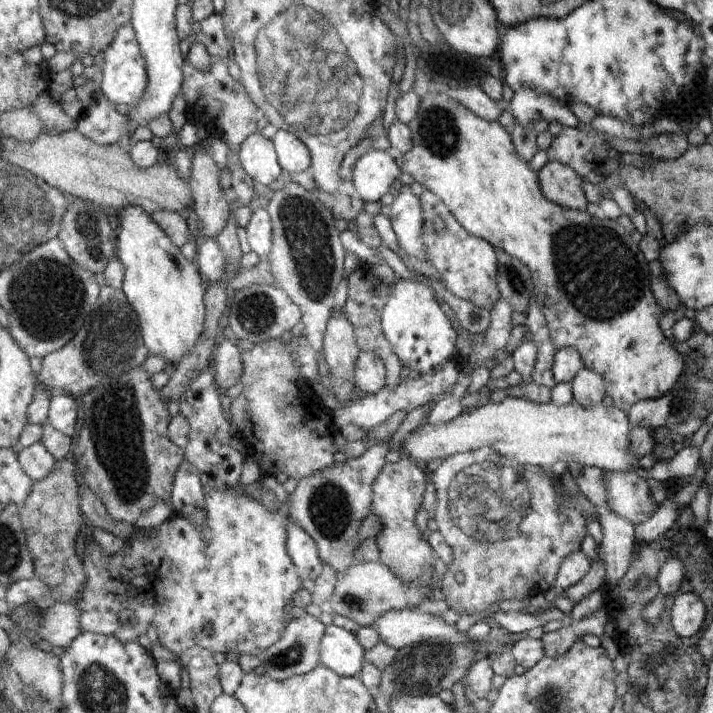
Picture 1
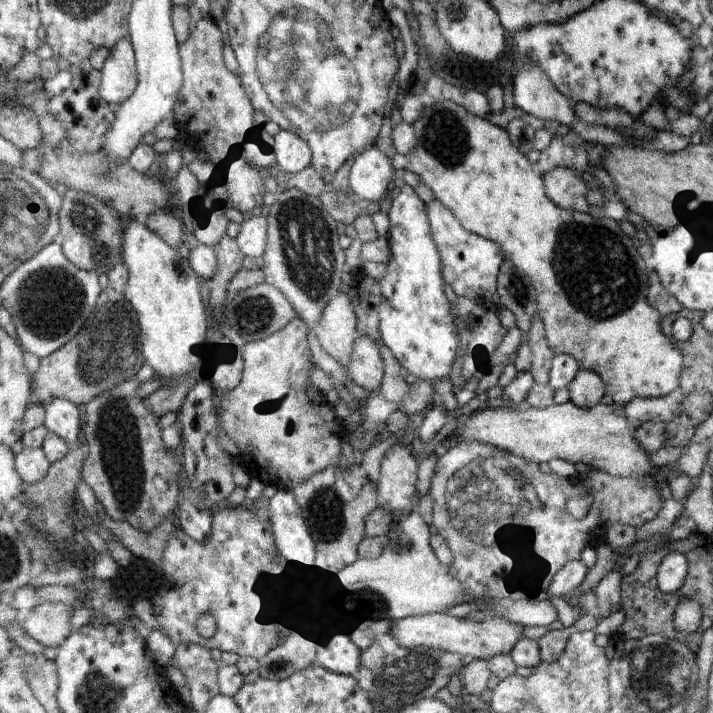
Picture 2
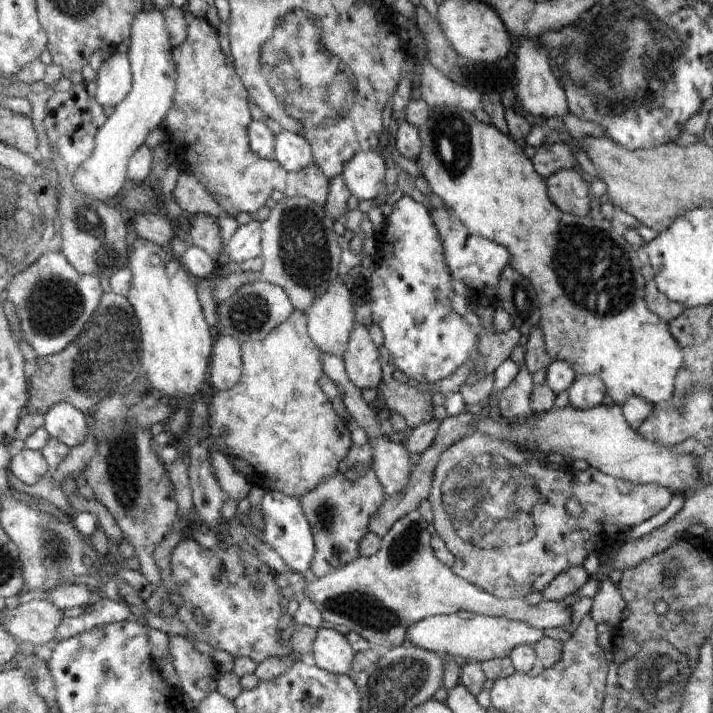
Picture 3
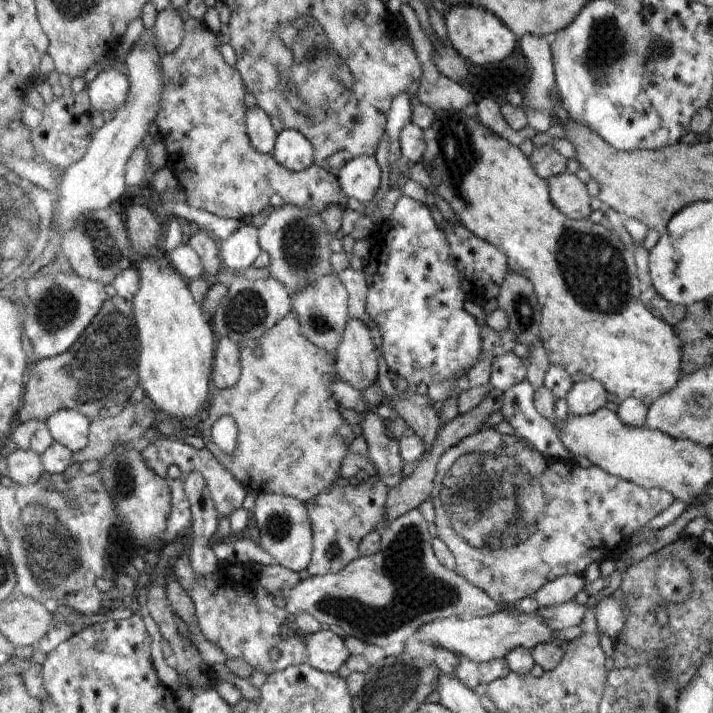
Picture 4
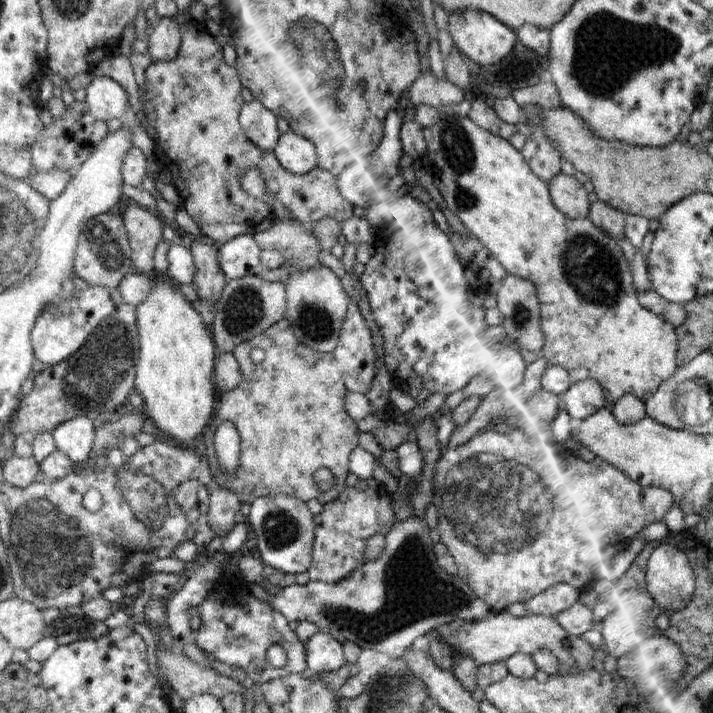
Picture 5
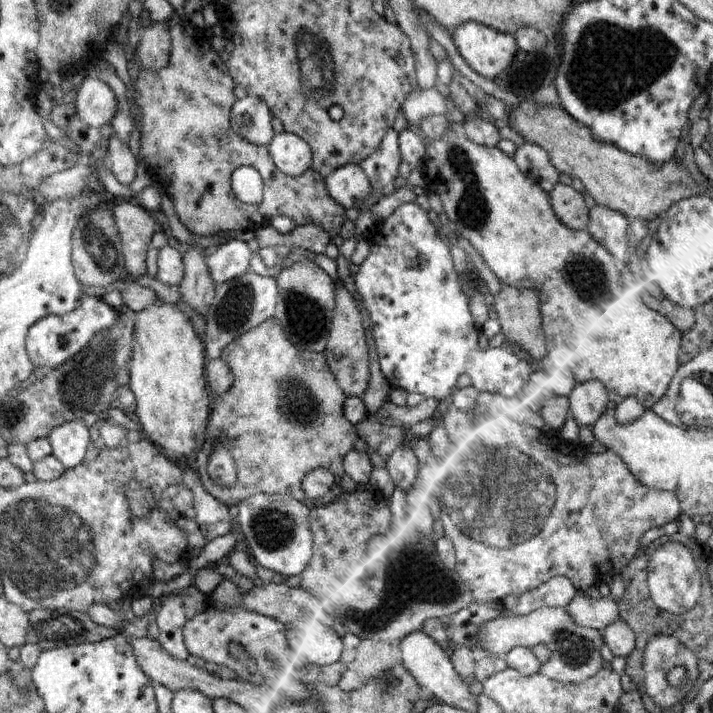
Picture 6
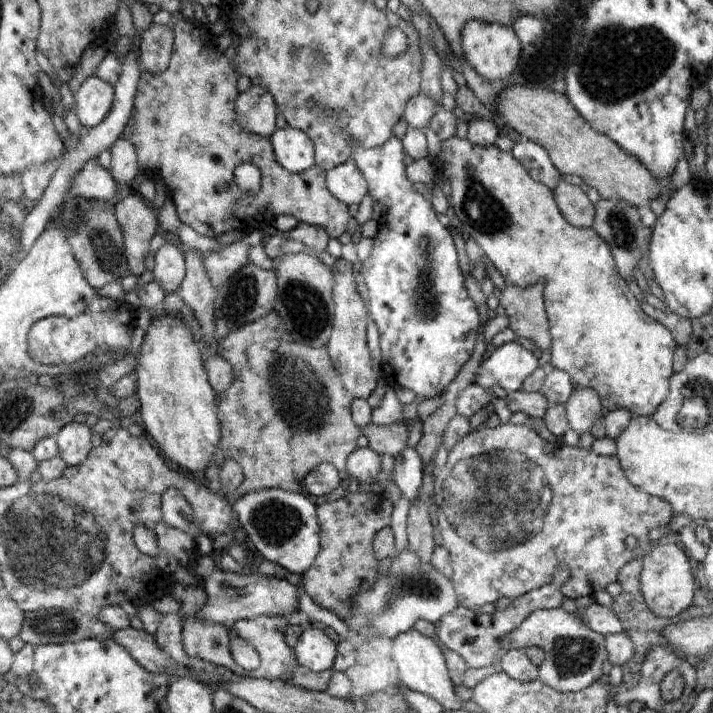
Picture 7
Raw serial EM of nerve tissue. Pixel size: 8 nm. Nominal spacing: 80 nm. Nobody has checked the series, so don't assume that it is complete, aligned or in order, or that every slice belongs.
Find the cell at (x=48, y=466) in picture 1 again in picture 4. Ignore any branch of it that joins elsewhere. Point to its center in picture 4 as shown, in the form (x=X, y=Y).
(x=26, y=467)

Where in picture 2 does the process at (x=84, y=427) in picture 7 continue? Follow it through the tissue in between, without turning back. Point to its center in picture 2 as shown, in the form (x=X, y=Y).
(x=64, y=418)

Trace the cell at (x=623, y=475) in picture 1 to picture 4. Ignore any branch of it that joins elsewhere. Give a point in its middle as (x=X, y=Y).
(x=515, y=519)

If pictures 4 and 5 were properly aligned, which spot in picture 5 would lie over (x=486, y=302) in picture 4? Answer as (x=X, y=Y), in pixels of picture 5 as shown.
(x=484, y=299)

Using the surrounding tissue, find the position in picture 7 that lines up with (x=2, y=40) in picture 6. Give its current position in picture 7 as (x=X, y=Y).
(x=6, y=36)

